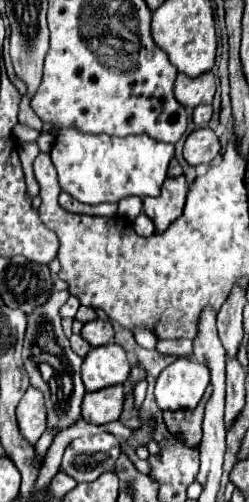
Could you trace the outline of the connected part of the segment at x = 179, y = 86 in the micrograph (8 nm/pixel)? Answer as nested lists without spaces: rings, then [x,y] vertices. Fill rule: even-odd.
[[[208,71],[200,77],[186,77],[184,73],[178,73],[174,93],[176,99],[184,105],[194,109],[200,103],[212,103],[216,85],[214,85],[214,75]]]

